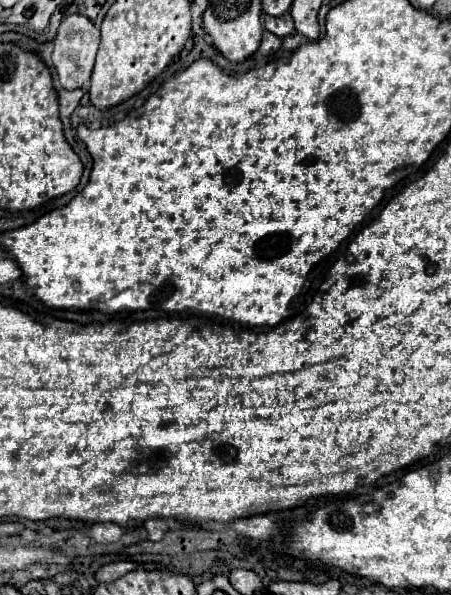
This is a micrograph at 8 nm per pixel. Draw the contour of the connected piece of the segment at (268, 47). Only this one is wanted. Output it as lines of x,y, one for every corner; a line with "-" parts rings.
264,30
262,44
260,44
260,52
262,52
262,54
272,54
272,52
276,52
276,50
280,48
280,44
282,44
282,40
280,40
276,34

